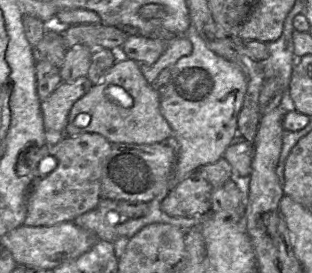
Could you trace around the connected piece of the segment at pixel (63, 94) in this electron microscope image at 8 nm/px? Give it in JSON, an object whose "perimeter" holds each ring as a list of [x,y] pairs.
{"perimeter":[[[87,76],[72,82],[61,82],[57,88],[41,101],[46,144],[55,145],[65,137],[65,127],[74,103],[85,95],[92,83]]]}

